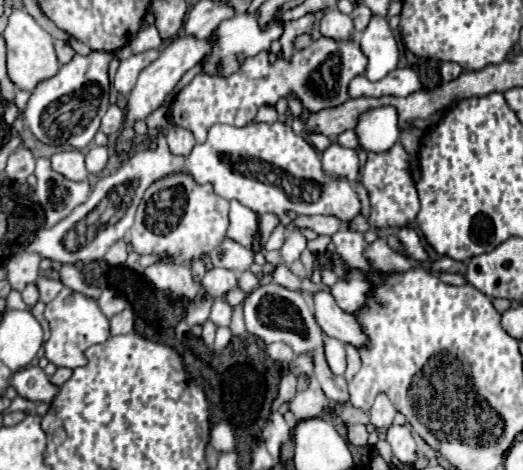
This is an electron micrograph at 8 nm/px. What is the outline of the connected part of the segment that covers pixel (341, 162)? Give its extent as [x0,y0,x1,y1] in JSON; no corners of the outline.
[322,142,360,184]

